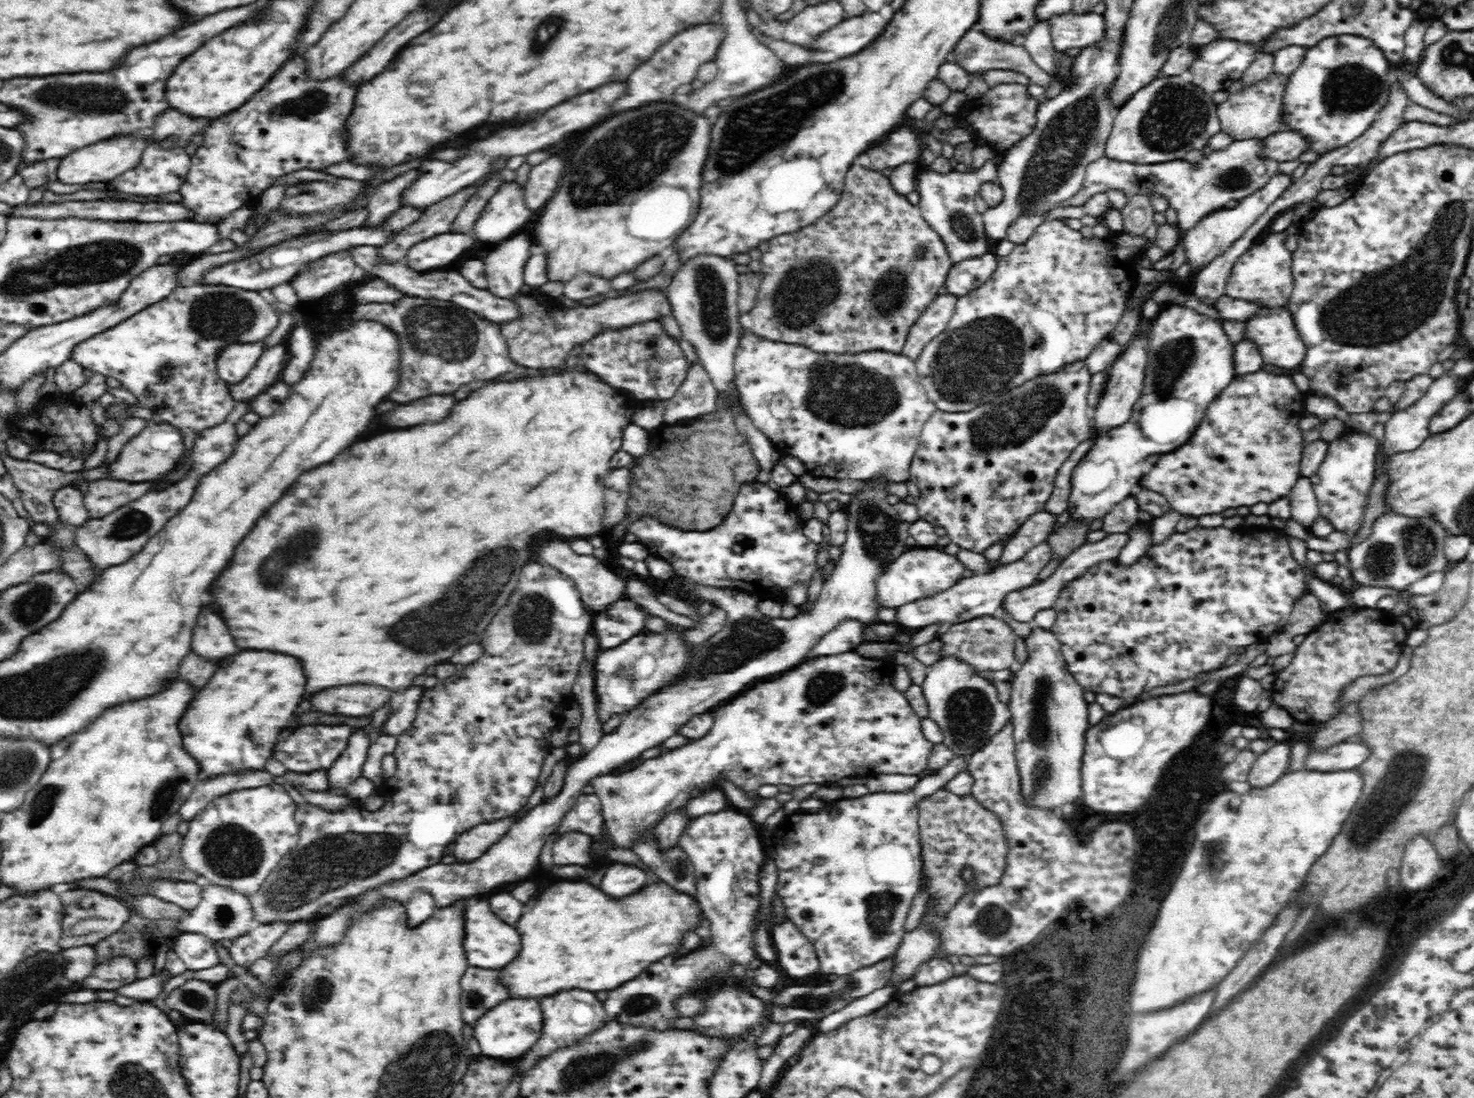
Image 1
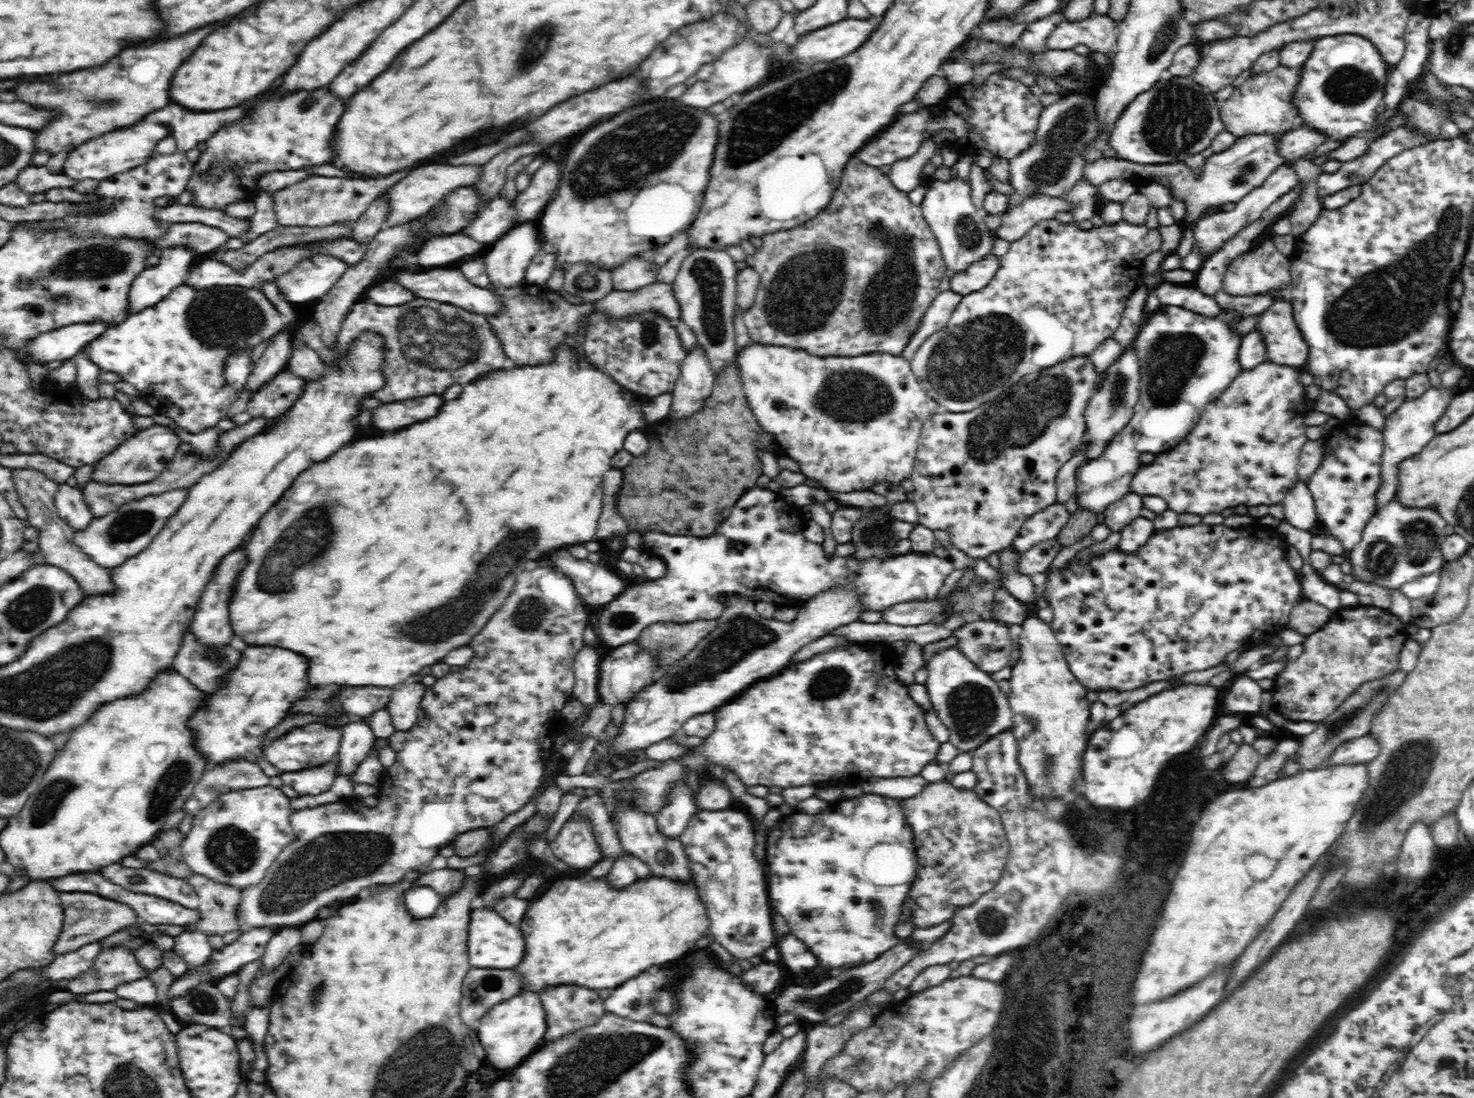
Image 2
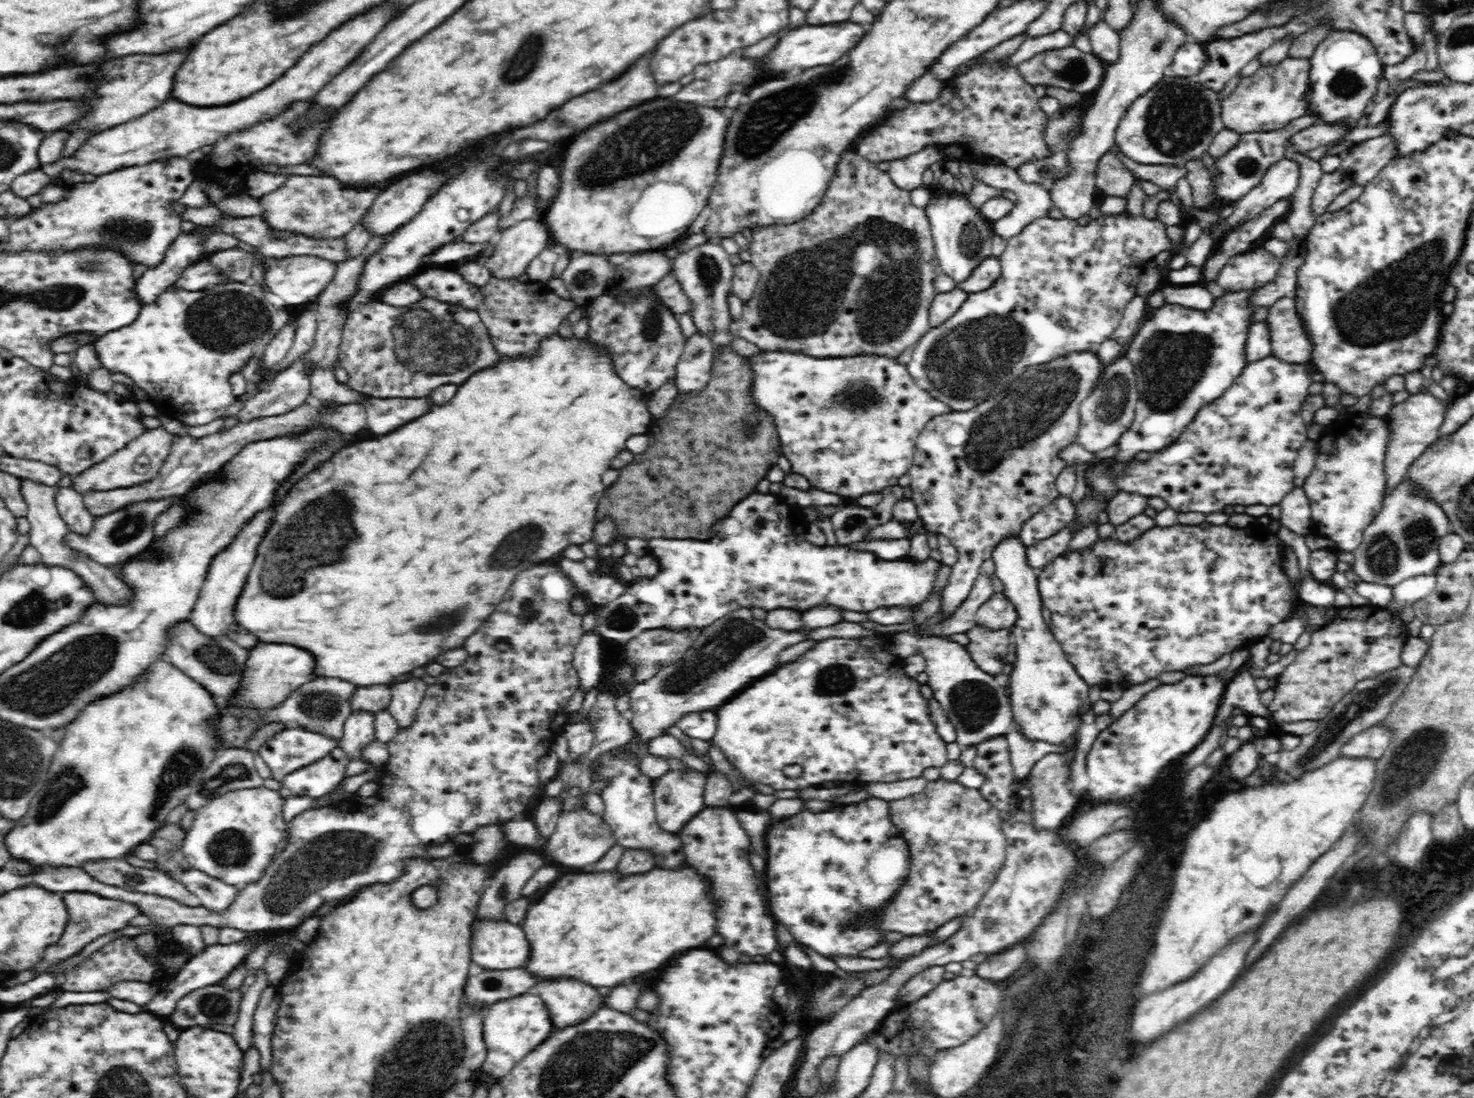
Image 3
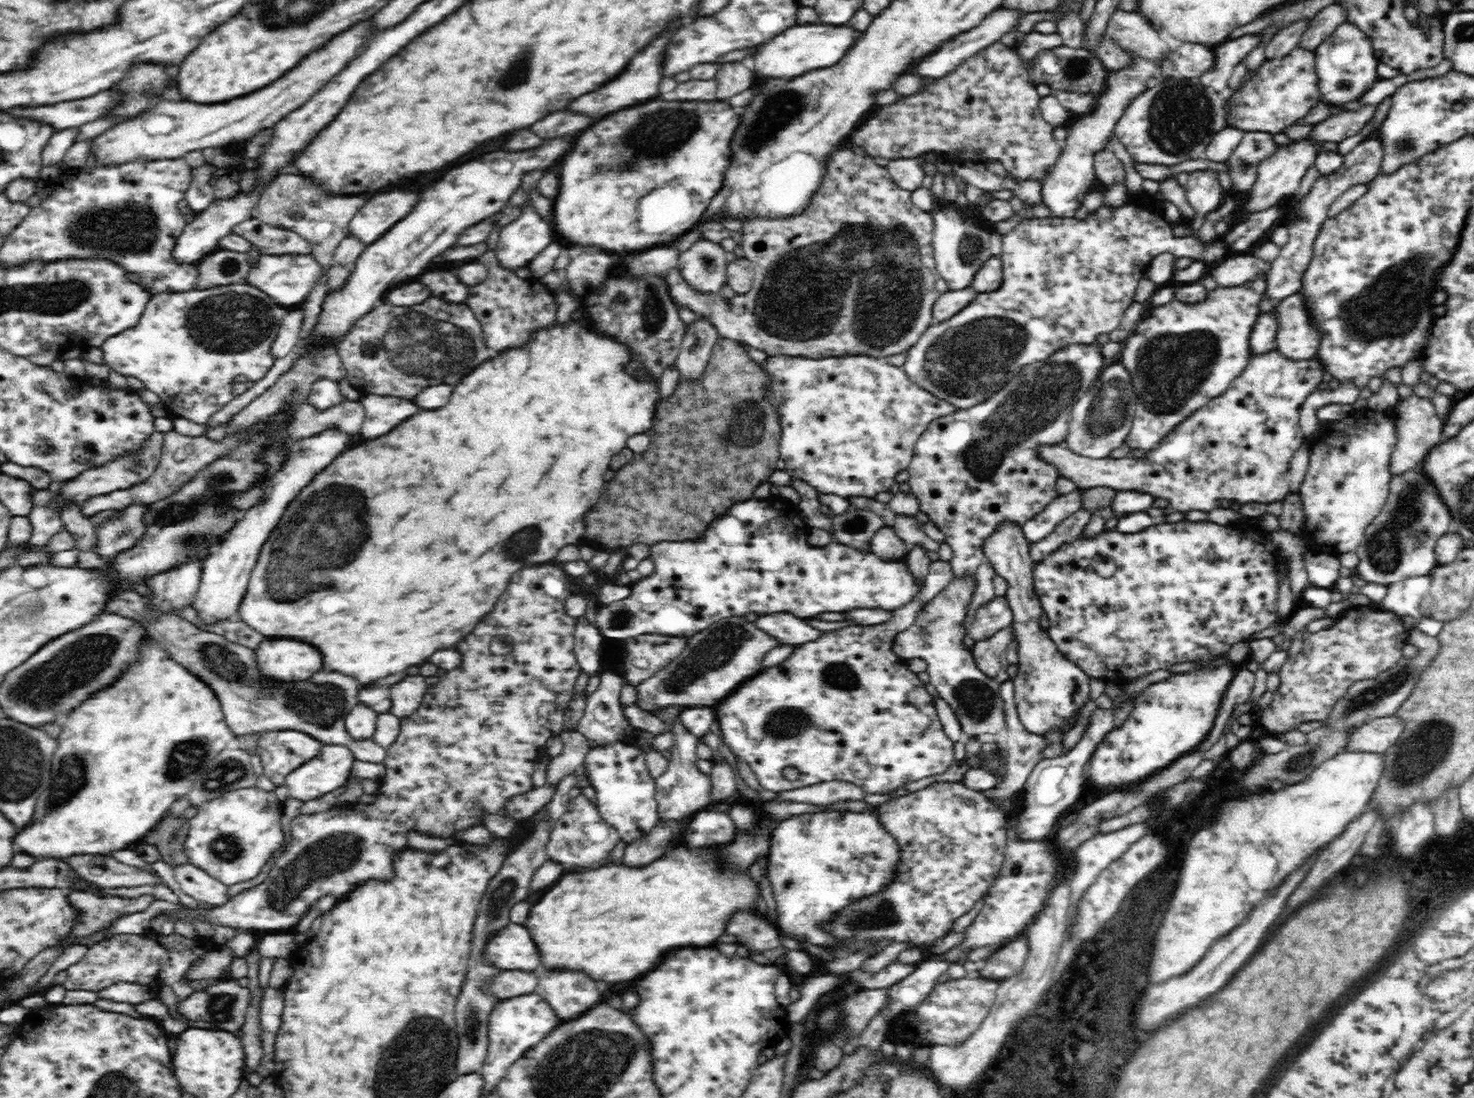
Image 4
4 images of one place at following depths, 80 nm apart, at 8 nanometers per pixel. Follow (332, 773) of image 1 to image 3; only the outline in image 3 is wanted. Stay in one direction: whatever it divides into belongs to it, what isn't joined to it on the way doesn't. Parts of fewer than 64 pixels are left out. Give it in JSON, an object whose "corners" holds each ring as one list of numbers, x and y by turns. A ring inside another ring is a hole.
{"corners":[[351,712,344,721,339,749,349,760,364,758,364,748,368,748,375,741,373,713]]}

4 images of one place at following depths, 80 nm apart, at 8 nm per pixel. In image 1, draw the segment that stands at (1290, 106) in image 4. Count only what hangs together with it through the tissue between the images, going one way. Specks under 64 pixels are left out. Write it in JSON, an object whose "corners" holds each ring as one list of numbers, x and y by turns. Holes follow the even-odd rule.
{"corners":[[1272,72,1264,80,1252,84,1252,86,1243,87,1240,91,1232,93,1222,104,1217,104,1221,130,1234,140,1261,139,1269,134,1285,130,1285,126,1281,122,1281,105,1287,78,1288,76,1282,78]]}

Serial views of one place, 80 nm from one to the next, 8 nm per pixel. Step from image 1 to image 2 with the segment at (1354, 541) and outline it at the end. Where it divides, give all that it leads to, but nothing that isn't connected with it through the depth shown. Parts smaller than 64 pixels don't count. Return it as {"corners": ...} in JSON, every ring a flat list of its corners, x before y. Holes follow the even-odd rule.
{"corners":[[1431,386,1420,398,1405,400,1388,418,1383,426,1383,449,1381,456,1380,484,1374,493,1375,512,1392,502,1397,489,1397,464,1403,458,1418,454,1434,436,1434,423,1445,413,1446,407,1457,394,1455,388]]}

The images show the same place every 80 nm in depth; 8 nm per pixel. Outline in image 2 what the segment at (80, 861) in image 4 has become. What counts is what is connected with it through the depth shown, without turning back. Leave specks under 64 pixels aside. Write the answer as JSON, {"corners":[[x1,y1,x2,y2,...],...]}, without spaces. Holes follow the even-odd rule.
{"corners":[[116,863,106,866,102,875,133,893,149,894,180,906,195,910,199,905,198,893,188,880,174,878,145,868,130,868]]}

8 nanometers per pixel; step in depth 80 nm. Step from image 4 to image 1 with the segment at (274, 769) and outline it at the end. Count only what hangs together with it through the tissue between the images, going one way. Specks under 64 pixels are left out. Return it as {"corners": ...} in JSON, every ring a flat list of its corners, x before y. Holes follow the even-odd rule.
{"corners":[[348,724,303,725,284,736,281,742,278,742,273,758,282,761,289,771,299,774,310,774,314,770,327,771,340,758,340,754,348,748,354,732,356,732,356,728,348,726]]}

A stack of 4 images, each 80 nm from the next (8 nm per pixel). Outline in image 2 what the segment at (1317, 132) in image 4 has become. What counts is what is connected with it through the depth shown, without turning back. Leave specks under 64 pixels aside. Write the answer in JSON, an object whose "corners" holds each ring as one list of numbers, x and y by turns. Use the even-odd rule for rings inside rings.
{"corners":[[1300,126,1281,133,1275,142,1275,151,1280,158,1291,161,1294,158,1304,157,1325,141,1321,134]]}

